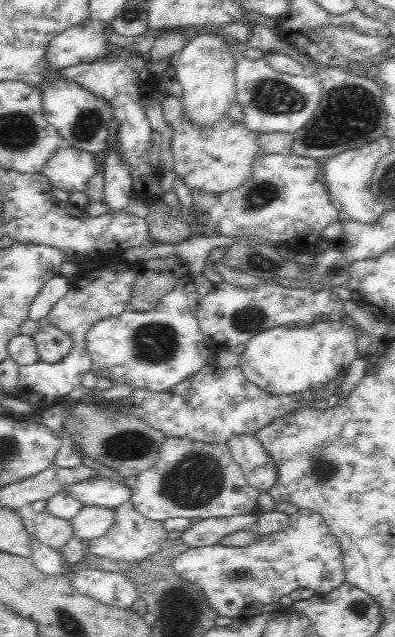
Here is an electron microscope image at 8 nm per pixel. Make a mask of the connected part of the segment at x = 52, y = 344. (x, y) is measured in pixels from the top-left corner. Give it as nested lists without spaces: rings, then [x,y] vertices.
[[[43,325],[33,340],[36,342],[40,362],[60,362],[71,351],[71,337],[51,325]]]

